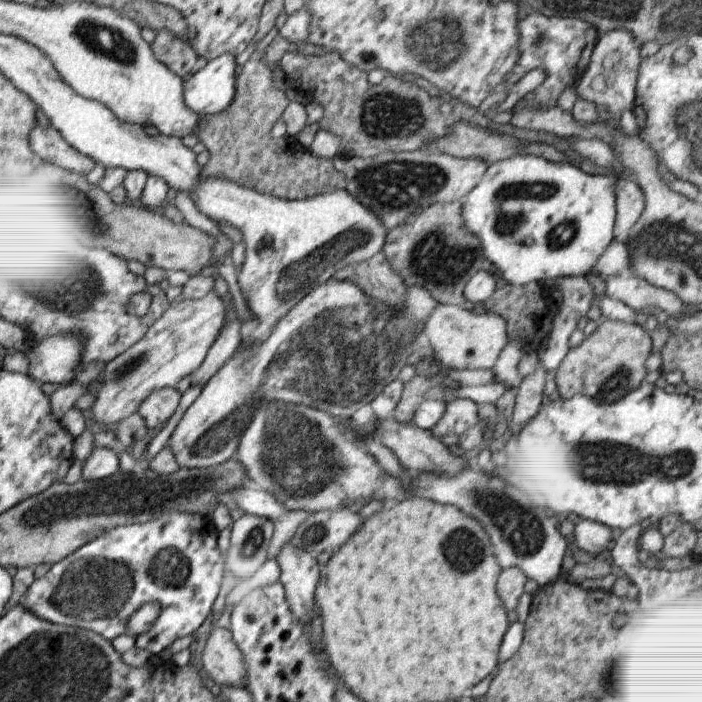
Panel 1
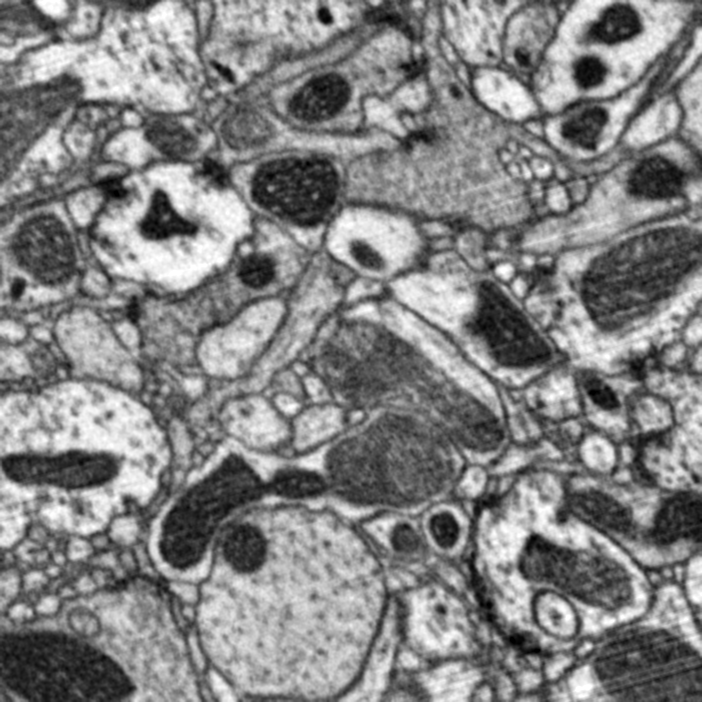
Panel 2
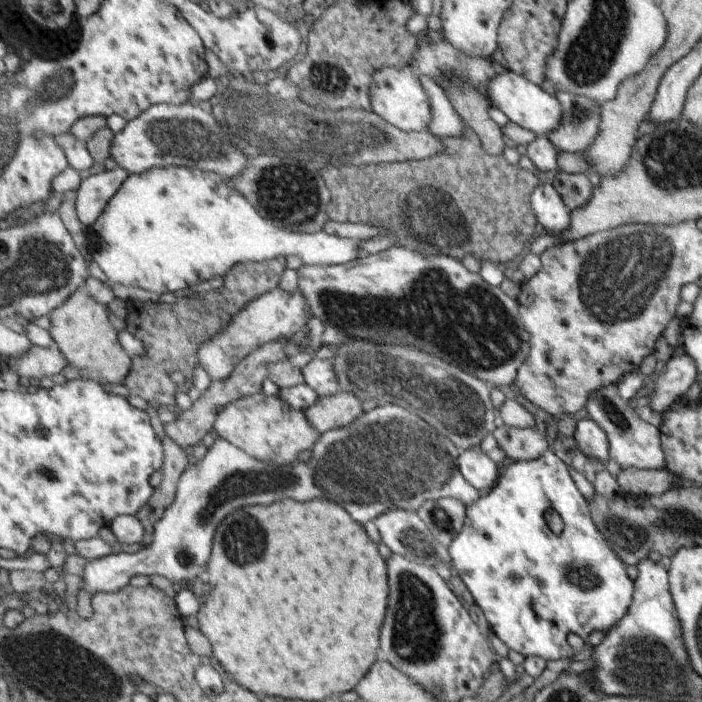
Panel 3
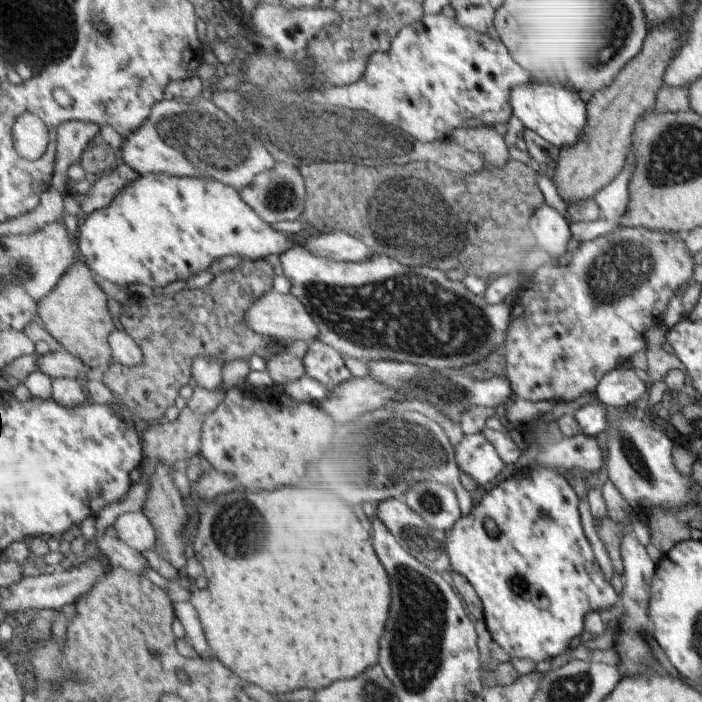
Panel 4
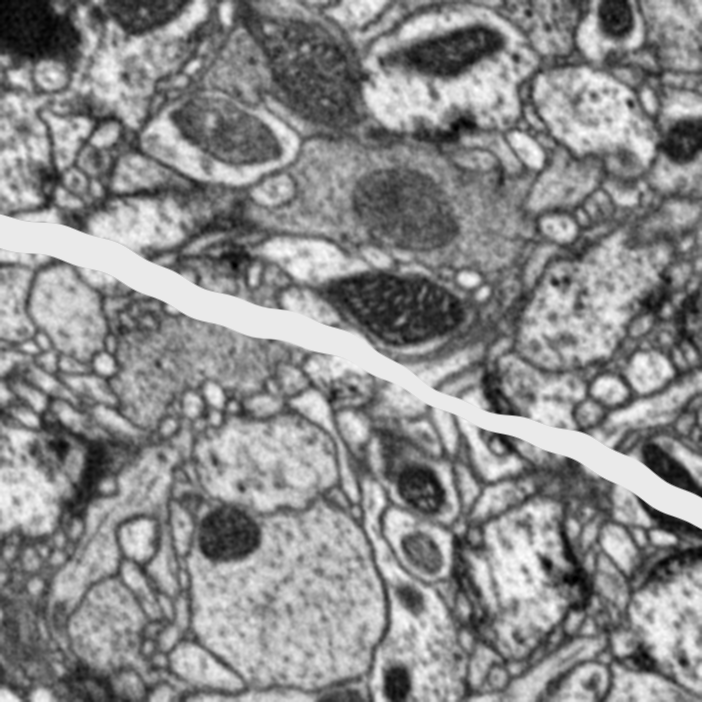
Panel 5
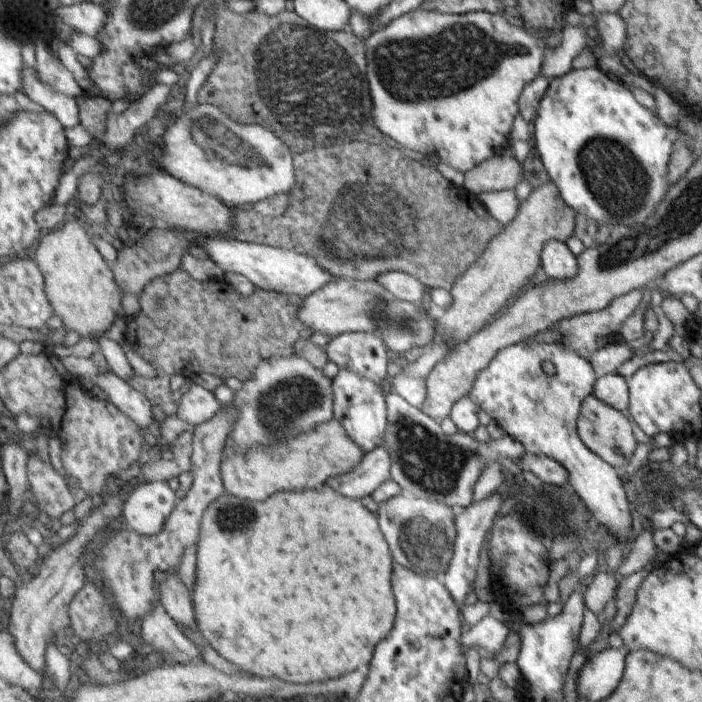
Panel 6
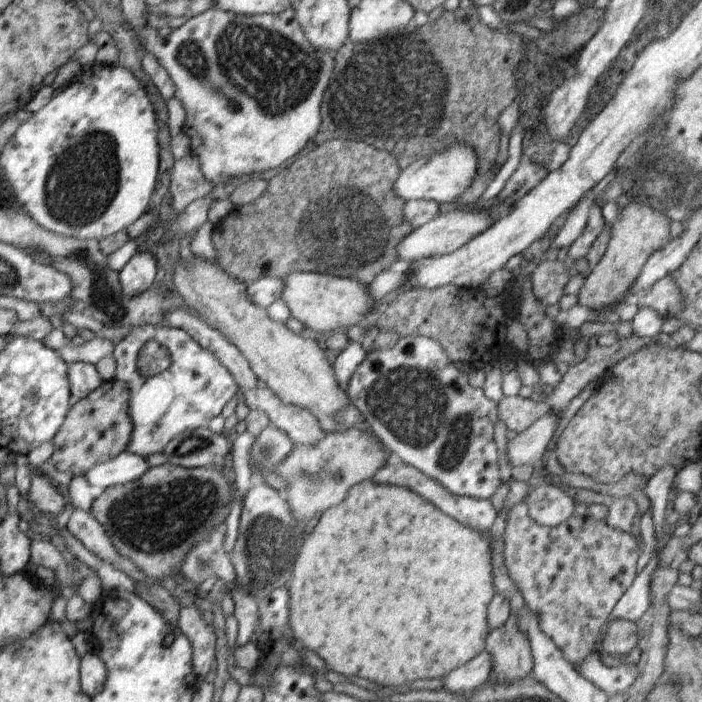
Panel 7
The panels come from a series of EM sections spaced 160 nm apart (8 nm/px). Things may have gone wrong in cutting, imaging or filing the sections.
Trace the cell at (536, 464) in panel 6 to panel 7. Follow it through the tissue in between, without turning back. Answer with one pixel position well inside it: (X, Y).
(125, 468)

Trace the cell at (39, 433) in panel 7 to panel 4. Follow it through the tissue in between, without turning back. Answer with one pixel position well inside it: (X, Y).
(621, 388)

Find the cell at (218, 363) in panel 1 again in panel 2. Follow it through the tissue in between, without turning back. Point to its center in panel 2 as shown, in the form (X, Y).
(526, 431)

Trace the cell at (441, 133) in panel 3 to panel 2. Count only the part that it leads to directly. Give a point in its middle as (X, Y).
(413, 97)

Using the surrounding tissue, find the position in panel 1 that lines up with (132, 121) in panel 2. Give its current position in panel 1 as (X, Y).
(569, 121)

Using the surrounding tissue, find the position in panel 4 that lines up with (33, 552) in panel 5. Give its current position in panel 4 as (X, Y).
(37, 541)

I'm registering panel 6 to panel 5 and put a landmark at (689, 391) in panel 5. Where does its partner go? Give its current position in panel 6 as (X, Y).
(682, 408)

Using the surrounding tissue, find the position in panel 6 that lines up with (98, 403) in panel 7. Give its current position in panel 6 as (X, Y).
(603, 403)

